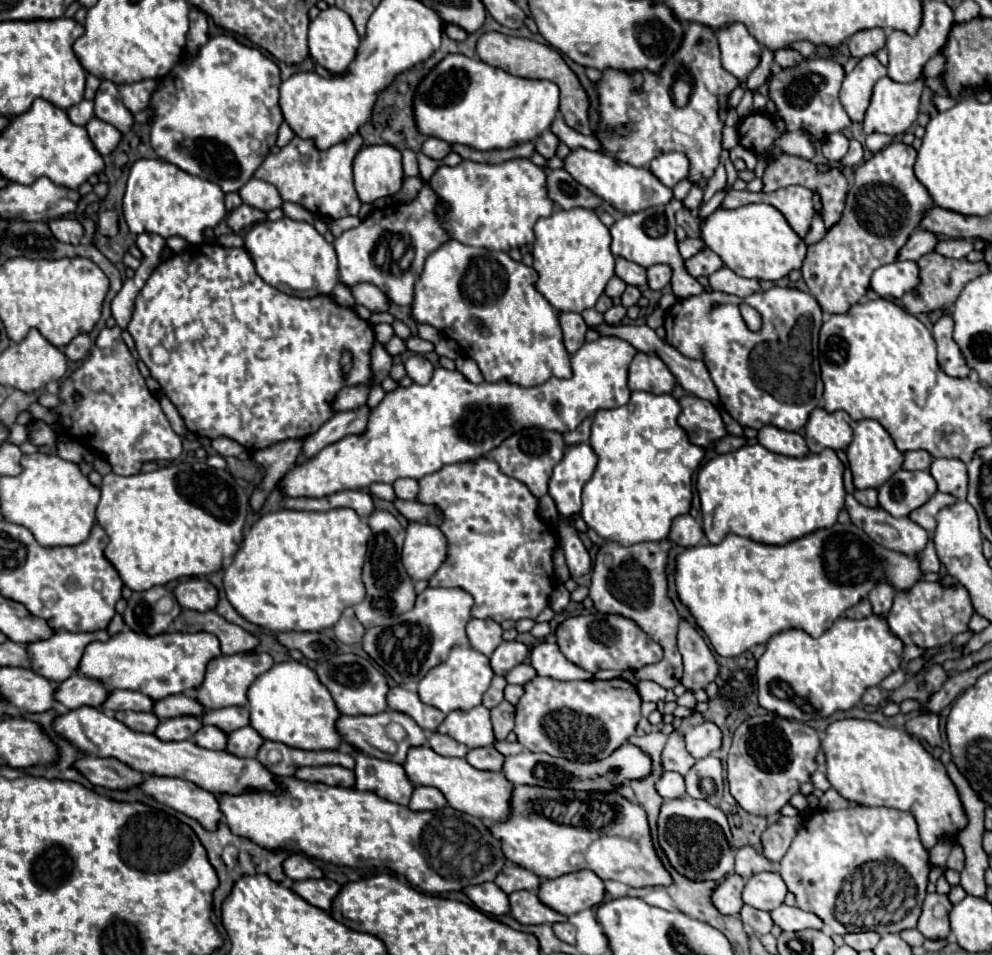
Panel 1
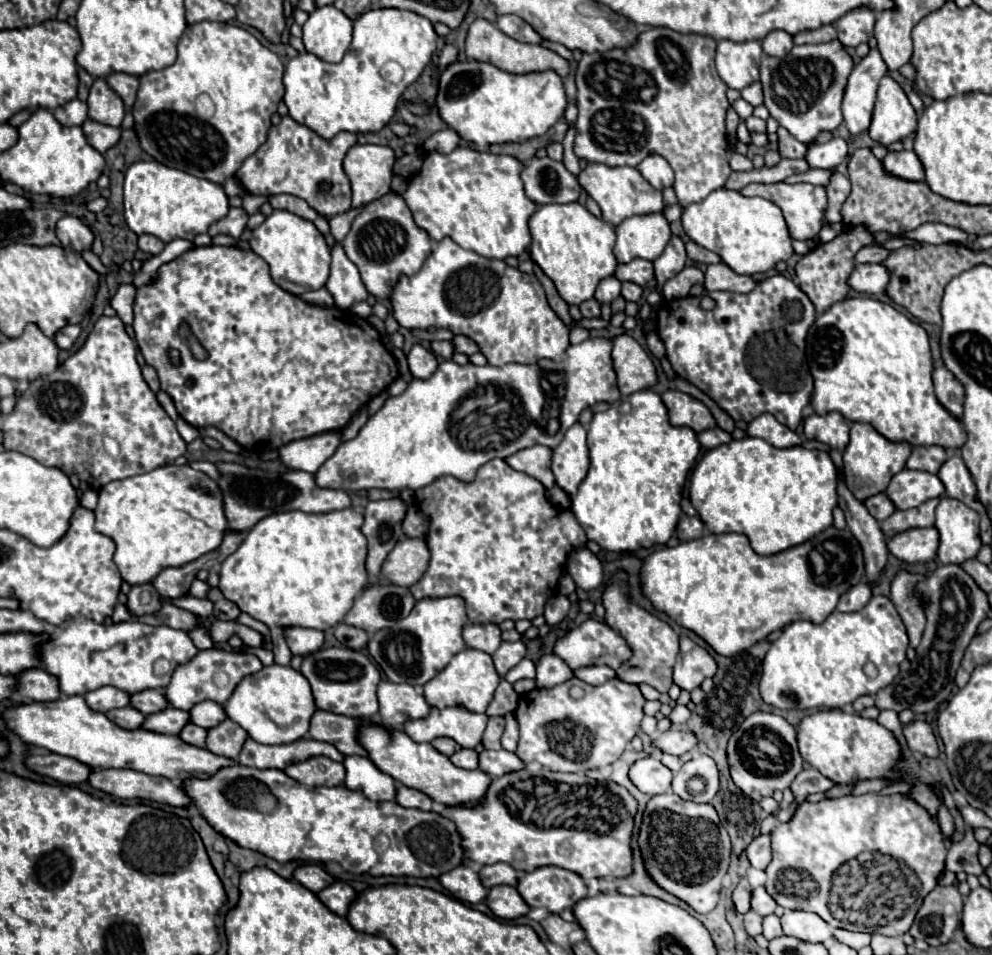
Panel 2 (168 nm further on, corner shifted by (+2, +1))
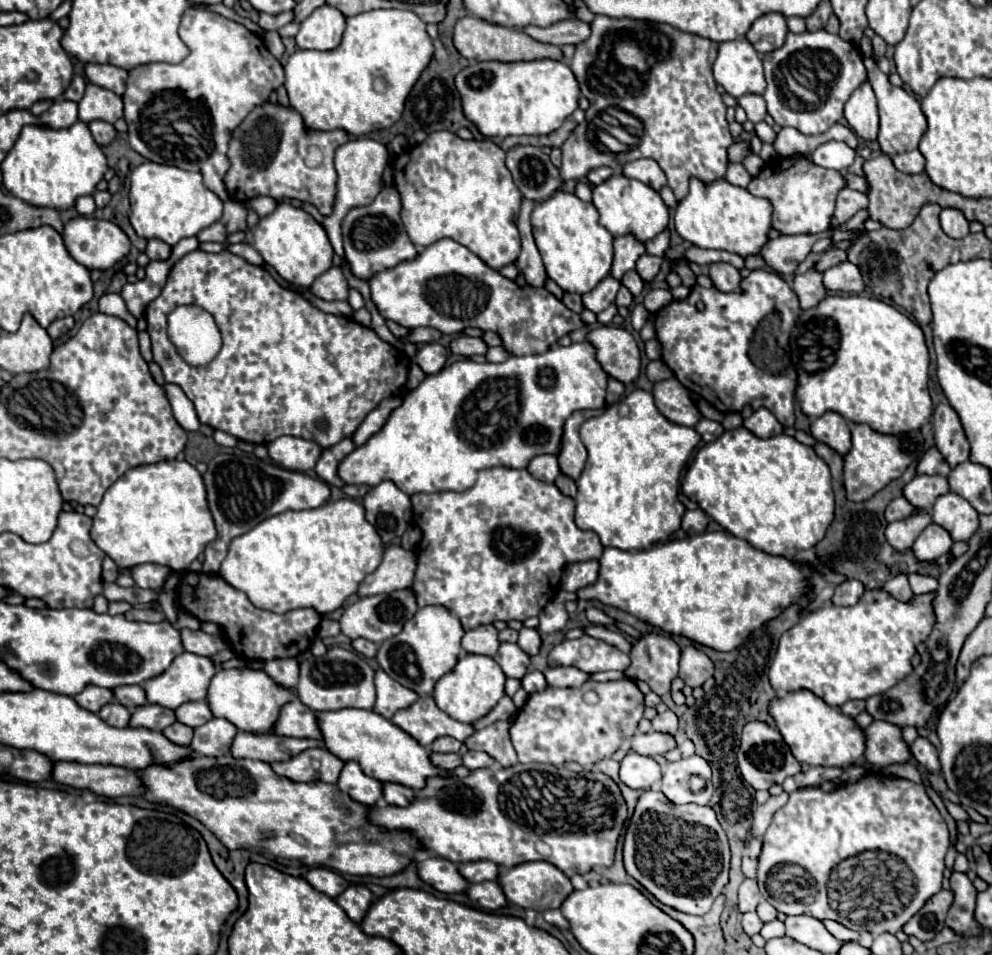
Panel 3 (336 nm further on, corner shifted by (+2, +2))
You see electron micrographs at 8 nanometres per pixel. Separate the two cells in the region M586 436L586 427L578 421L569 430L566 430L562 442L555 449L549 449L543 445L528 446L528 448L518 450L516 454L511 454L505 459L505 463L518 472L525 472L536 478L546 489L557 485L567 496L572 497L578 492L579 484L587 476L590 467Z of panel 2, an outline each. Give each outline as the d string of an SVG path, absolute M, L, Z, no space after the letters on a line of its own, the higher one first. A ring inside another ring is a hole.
M578 421L566 430L562 442L552 449L551 470L556 485L569 497L578 492L590 467L586 436L586 427Z
M543 445L528 446L511 454L505 463L518 472L525 472L536 478L546 489L556 485L553 471L551 470L552 449Z

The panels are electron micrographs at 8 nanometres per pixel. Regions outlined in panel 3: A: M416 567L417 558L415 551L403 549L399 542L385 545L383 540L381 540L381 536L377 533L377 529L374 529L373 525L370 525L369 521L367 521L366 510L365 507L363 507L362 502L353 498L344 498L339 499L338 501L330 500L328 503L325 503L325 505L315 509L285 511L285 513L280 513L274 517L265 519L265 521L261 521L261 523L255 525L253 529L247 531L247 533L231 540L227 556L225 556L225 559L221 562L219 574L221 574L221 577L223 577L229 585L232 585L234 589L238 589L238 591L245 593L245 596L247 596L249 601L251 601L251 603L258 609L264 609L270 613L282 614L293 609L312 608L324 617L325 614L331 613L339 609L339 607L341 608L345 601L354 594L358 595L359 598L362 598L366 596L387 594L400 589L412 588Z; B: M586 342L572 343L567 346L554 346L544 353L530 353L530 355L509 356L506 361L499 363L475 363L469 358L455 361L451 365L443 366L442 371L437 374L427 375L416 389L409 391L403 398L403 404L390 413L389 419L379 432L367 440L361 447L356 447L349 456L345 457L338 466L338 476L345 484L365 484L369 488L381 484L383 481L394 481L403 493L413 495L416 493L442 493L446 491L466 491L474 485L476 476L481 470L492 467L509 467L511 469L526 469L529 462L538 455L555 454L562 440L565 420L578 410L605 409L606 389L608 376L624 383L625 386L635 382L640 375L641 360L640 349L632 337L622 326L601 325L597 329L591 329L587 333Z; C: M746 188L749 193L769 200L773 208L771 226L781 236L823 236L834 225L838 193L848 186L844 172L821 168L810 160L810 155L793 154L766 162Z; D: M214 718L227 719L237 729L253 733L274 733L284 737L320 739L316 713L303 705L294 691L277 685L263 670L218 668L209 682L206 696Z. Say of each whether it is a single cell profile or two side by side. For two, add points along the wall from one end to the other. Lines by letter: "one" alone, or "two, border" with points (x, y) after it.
A: two, border (385, 545), (380, 562), (357, 585), (356, 593)
B: two, border (586, 342), (594, 348), (594, 358), (608, 375)
C: one
D: two, border (293, 695), (279, 709), (271, 727), (272, 731)

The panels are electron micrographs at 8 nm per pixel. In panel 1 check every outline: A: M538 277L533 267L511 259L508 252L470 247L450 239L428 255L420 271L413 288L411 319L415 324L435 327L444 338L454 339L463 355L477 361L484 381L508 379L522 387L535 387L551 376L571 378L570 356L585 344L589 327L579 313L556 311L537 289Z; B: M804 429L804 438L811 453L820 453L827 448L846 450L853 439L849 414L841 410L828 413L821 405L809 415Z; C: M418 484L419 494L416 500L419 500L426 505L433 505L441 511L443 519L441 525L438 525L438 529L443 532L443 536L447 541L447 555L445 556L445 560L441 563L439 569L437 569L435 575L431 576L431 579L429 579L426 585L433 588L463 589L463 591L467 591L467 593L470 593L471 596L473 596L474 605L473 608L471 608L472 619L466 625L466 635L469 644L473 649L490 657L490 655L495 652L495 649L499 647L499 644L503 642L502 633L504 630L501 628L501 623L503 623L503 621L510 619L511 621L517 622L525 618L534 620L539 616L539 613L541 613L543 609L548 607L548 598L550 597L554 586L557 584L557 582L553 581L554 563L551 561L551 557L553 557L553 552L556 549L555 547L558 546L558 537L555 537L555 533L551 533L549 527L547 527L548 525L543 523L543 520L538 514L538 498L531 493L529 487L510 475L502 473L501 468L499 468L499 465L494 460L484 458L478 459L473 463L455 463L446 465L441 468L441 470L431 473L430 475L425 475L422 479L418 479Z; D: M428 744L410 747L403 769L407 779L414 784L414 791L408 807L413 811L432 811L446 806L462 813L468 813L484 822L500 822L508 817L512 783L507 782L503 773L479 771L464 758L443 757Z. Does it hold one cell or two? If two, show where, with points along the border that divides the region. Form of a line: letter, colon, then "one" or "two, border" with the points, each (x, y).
A: two, border (558, 311), (556, 316), (562, 333), (563, 344), (570, 355)
B: one
C: two, border (472, 618), (492, 618), (500, 624)
D: two, border (414, 786), (418, 784), (434, 786), (442, 794), (448, 805)

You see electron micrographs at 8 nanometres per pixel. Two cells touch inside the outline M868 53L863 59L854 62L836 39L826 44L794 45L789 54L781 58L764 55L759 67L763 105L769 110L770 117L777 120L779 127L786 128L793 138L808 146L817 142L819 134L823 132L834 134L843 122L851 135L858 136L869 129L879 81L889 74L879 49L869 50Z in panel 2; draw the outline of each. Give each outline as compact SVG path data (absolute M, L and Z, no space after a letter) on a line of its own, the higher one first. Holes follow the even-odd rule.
M832 40L826 44L794 45L789 54L781 58L764 55L759 67L763 105L769 110L770 117L775 118L779 127L786 128L793 138L810 146L817 142L819 134L830 132L834 134L844 122L841 104L848 76L854 68L854 60L845 51L841 42Z
M879 49L869 50L868 53L854 63L845 83L841 104L844 124L853 136L869 129L879 81L889 74Z

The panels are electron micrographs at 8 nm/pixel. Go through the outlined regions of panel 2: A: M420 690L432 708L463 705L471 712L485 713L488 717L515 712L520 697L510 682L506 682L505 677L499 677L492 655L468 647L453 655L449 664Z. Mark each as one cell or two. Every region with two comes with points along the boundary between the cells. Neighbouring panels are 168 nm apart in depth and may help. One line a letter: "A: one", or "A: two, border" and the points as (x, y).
A: two, border (501, 677), (492, 695), (484, 712)

